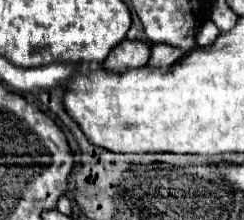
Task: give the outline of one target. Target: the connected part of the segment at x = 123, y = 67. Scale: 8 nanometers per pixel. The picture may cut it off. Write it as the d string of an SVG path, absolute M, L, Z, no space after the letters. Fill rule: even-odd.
M124 40L104 60L102 68L110 72L128 72L132 68L146 66L150 56L150 46L142 40Z

